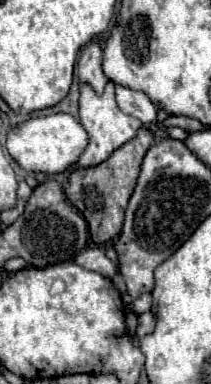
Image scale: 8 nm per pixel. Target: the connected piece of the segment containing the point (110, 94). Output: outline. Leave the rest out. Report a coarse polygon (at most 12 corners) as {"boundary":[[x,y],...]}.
{"boundary":[[80,87],[80,123],[88,147],[80,167],[96,167],[144,125],[114,101]]}

